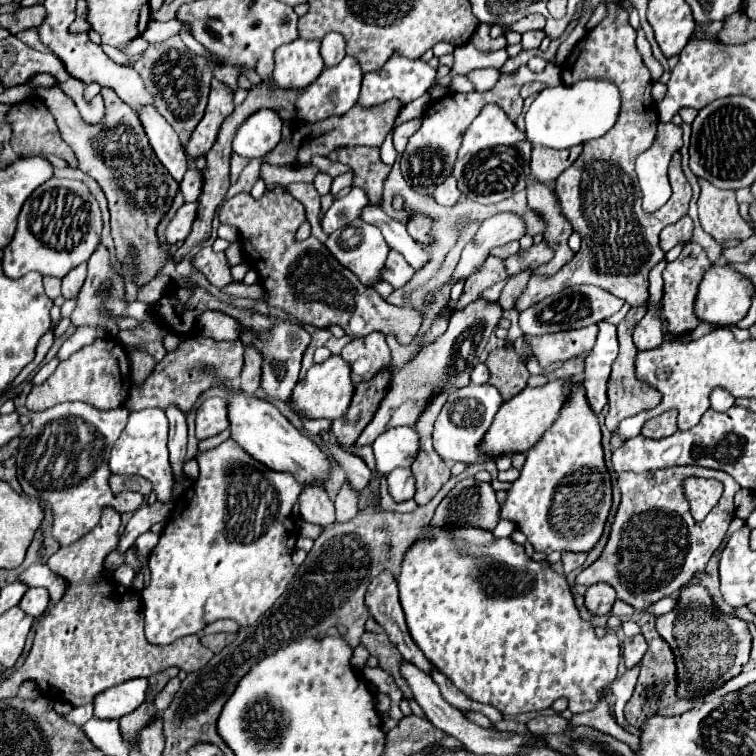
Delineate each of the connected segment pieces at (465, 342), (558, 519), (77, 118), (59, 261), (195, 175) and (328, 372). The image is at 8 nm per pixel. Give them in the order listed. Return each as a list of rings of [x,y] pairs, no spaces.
[[[478,296],[466,308],[454,312],[448,330],[442,334],[442,338],[438,338],[434,344],[424,348],[424,352],[420,352],[412,360],[412,364],[406,364],[402,370],[394,372],[388,388],[388,396],[380,404],[372,422],[364,428],[364,432],[356,440],[356,446],[372,444],[376,436],[380,436],[386,428],[412,426],[412,422],[416,422],[416,418],[420,416],[420,410],[424,410],[424,406],[428,404],[432,392],[466,386],[470,382],[470,372],[480,362],[482,350],[490,334],[496,330],[500,318],[502,318],[502,308],[496,302],[490,302],[482,296]]]
[[[570,378],[564,382],[564,390],[566,400],[556,422],[544,432],[536,446],[526,452],[526,464],[508,490],[508,500],[500,510],[500,518],[514,520],[528,542],[546,554],[552,550],[588,552],[598,542],[612,504],[598,416],[592,412],[580,382]]]
[[[42,88],[38,96],[44,98],[44,104],[52,114],[56,114],[56,124],[60,126],[60,134],[64,142],[74,150],[80,162],[80,170],[92,176],[108,198],[110,222],[112,222],[112,238],[116,244],[118,260],[124,260],[128,246],[136,246],[136,282],[146,284],[154,278],[158,268],[166,260],[166,252],[158,248],[156,226],[160,218],[168,212],[172,198],[178,192],[178,182],[164,170],[152,152],[148,138],[136,118],[136,112],[118,98],[112,88],[102,88],[102,98],[106,102],[104,122],[92,126],[83,121],[73,100],[60,88]]]
[[[50,178],[24,202],[12,242],[4,248],[4,274],[20,278],[26,272],[64,278],[72,268],[86,262],[100,242],[100,208],[88,186],[78,180]]]
[[[188,170],[180,182],[180,192],[184,194],[184,202],[196,202],[200,196],[200,186],[202,186],[200,170]]]
[[[340,354],[330,356],[322,364],[314,364],[304,376],[304,380],[300,380],[294,388],[292,394],[294,410],[308,418],[328,418],[328,420],[340,418],[344,410],[350,406],[354,396],[354,382],[350,378],[350,372],[352,372],[350,364]]]

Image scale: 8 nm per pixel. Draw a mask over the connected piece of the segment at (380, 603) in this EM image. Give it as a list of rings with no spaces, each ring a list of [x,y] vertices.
[[[380,574],[380,578],[372,582],[366,594],[366,606],[374,616],[374,620],[386,630],[390,642],[400,650],[400,654],[408,662],[414,662],[416,666],[420,666],[420,670],[430,674],[434,670],[434,664],[428,662],[428,658],[420,652],[420,648],[416,646],[416,642],[408,632],[406,618],[398,600],[396,580],[392,574]]]

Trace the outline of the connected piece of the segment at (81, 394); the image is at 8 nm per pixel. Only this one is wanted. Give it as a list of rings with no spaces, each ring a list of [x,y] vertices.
[[[96,338],[92,344],[74,352],[68,360],[60,362],[48,380],[30,390],[26,408],[32,412],[48,410],[60,402],[80,400],[88,402],[100,410],[110,410],[124,406],[130,390],[130,360],[128,350],[112,338]]]

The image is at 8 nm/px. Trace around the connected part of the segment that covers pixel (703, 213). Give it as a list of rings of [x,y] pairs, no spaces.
[[[698,178],[698,184],[702,190],[698,198],[698,216],[704,232],[708,232],[716,242],[750,238],[752,228],[738,214],[736,194],[732,190],[714,188],[704,178]]]

